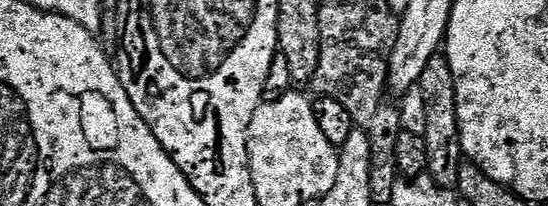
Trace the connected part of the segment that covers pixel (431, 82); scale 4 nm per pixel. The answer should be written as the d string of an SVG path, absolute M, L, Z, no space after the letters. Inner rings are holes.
M439 54L431 58L428 66L424 66L424 74L420 74L417 84L423 91L425 113L428 116L426 145L428 146L428 166L426 171L441 188L457 189L458 165L463 163L462 143L458 137L458 119L456 118L456 82L452 78L452 70L448 66L445 55Z

